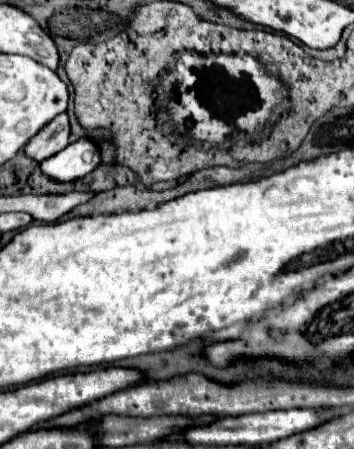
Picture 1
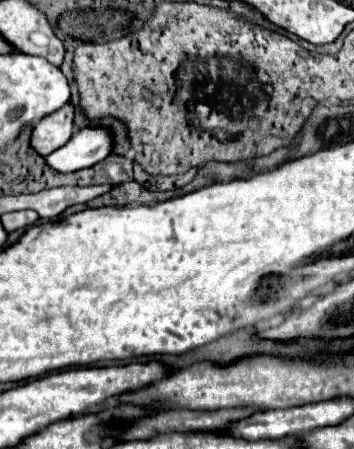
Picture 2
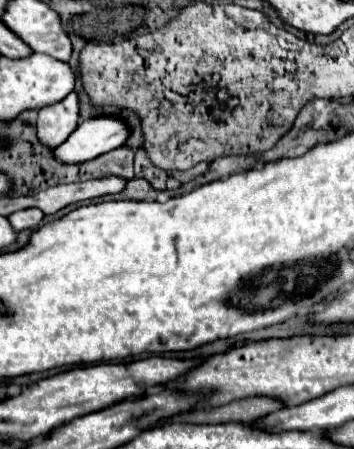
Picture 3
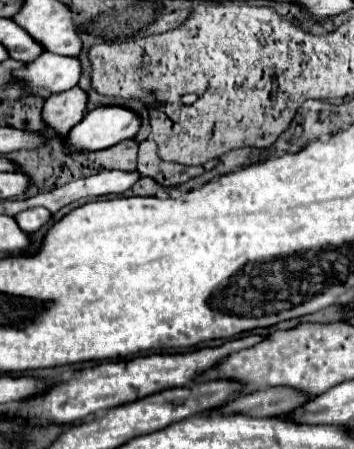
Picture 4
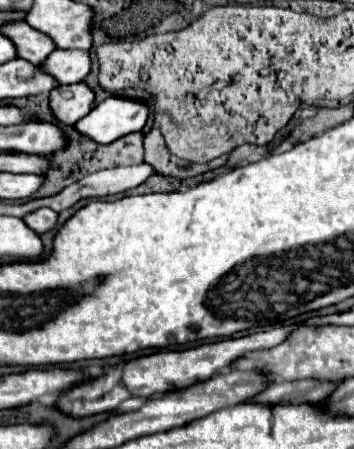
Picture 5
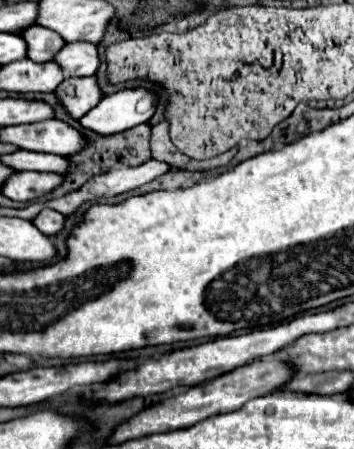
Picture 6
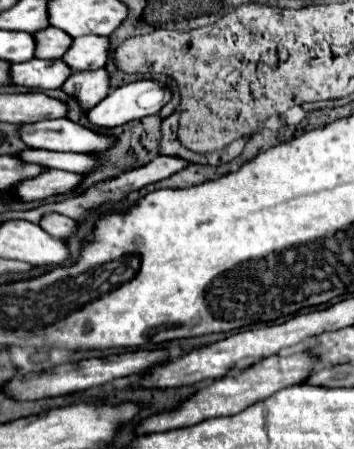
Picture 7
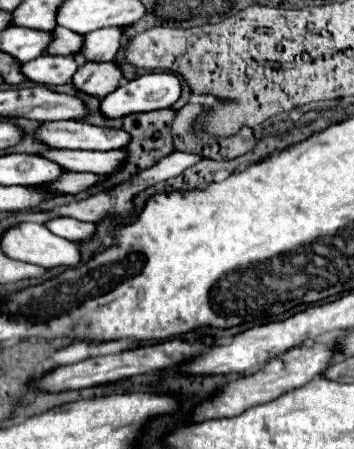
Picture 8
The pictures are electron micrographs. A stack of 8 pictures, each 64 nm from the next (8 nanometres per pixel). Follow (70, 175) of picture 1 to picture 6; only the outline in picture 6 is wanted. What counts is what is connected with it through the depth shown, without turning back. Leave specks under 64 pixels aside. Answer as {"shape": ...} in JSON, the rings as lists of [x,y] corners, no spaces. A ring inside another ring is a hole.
{"shape":[[[144,86],[124,88],[104,96],[96,108],[80,118],[80,124],[98,134],[116,134],[148,122],[154,116],[156,106],[158,96],[152,90]]]}

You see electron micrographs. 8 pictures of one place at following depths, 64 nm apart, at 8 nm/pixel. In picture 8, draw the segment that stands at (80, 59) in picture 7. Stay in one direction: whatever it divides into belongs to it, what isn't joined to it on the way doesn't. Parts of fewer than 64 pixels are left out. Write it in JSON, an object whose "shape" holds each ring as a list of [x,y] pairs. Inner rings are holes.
{"shape":[[[100,28],[96,32],[86,34],[84,38],[84,52],[80,54],[84,60],[96,60],[96,62],[108,62],[114,60],[120,50],[120,38],[124,36],[122,28]]]}

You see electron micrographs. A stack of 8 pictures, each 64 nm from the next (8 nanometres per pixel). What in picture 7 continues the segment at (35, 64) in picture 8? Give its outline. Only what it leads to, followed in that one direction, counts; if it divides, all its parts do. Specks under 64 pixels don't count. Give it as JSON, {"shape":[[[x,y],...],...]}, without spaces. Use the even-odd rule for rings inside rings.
{"shape":[[[32,58],[22,64],[12,64],[12,80],[18,86],[28,86],[32,90],[50,90],[60,88],[68,76],[72,74],[72,68],[58,58],[58,60],[40,60]]]}

